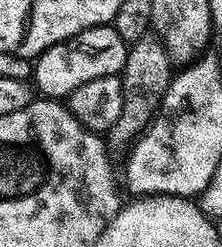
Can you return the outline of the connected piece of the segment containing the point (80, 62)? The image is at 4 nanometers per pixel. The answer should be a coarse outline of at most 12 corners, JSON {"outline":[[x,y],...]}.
{"outline":[[114,25],[82,30],[33,62],[42,97],[122,71],[129,44]]}

